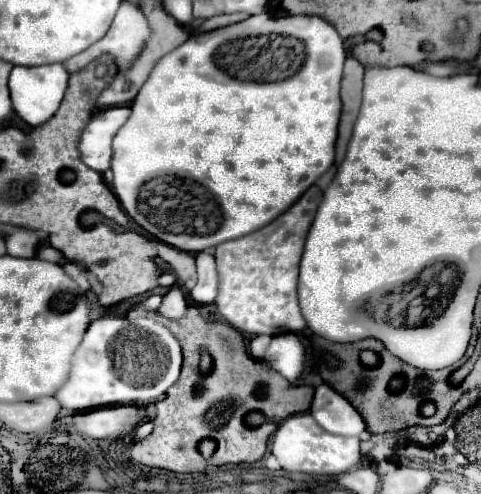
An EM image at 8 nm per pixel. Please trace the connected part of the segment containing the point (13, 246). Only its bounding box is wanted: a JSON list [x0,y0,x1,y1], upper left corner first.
[5,231,37,257]

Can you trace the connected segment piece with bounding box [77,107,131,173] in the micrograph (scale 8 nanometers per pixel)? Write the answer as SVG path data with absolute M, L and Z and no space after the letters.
M111 107L107 111L99 111L91 115L79 137L79 153L81 161L93 171L107 171L111 163L111 141L119 127L129 117L129 107Z

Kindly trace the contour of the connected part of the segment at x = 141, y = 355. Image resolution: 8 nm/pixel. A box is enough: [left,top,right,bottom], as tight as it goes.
[55,315,181,411]

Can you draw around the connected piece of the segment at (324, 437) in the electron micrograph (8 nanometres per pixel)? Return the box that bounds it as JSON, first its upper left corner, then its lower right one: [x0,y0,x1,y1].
[271,413,359,475]

